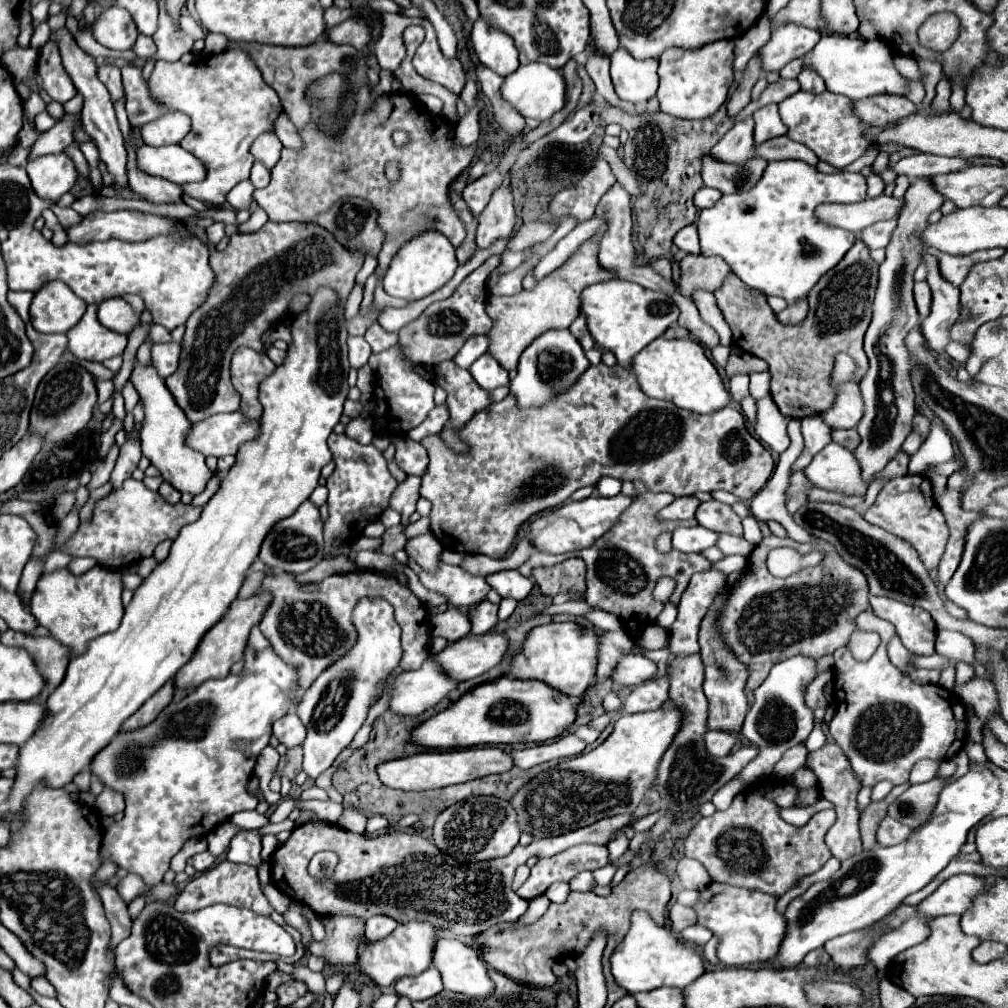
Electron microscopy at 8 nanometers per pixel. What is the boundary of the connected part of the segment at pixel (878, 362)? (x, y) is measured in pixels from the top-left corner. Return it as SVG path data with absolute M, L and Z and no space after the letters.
M918 178L910 184L906 192L906 202L898 218L898 226L886 246L886 260L880 264L880 280L876 288L876 298L872 306L872 322L864 336L864 352L870 360L870 368L860 382L860 392L864 398L864 416L858 424L858 434L862 438L856 448L856 458L860 462L864 478L872 480L876 472L888 464L894 454L900 450L902 442L912 430L912 418L916 414L914 408L914 390L908 378L910 372L910 354L904 346L904 338L908 330L920 324L918 310L912 298L912 274L922 264L920 254L924 244L920 242L920 232L928 226L928 214L942 206L944 198L932 190L928 178Z

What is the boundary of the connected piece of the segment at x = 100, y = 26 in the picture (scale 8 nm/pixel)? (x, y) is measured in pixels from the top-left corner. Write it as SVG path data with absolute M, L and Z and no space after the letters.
M112 6L100 14L100 18L92 24L92 34L102 46L118 52L132 50L138 38L132 16L118 6Z

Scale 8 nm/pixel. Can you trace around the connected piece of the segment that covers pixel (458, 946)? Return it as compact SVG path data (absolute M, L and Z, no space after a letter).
M442 938L436 944L432 964L440 970L444 988L450 992L476 1000L486 1000L494 992L494 982L480 958L480 950L474 946L466 946L456 938Z

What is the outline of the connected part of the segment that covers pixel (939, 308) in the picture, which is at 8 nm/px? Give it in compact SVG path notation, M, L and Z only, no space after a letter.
M924 252L924 264L928 268L928 284L932 288L932 296L934 296L934 304L932 310L928 314L928 318L924 318L922 322L922 334L928 340L928 346L934 352L944 352L948 340L948 328L952 326L952 322L958 318L960 308L958 308L958 300L960 300L960 292L954 284L950 284L938 266L938 258Z

